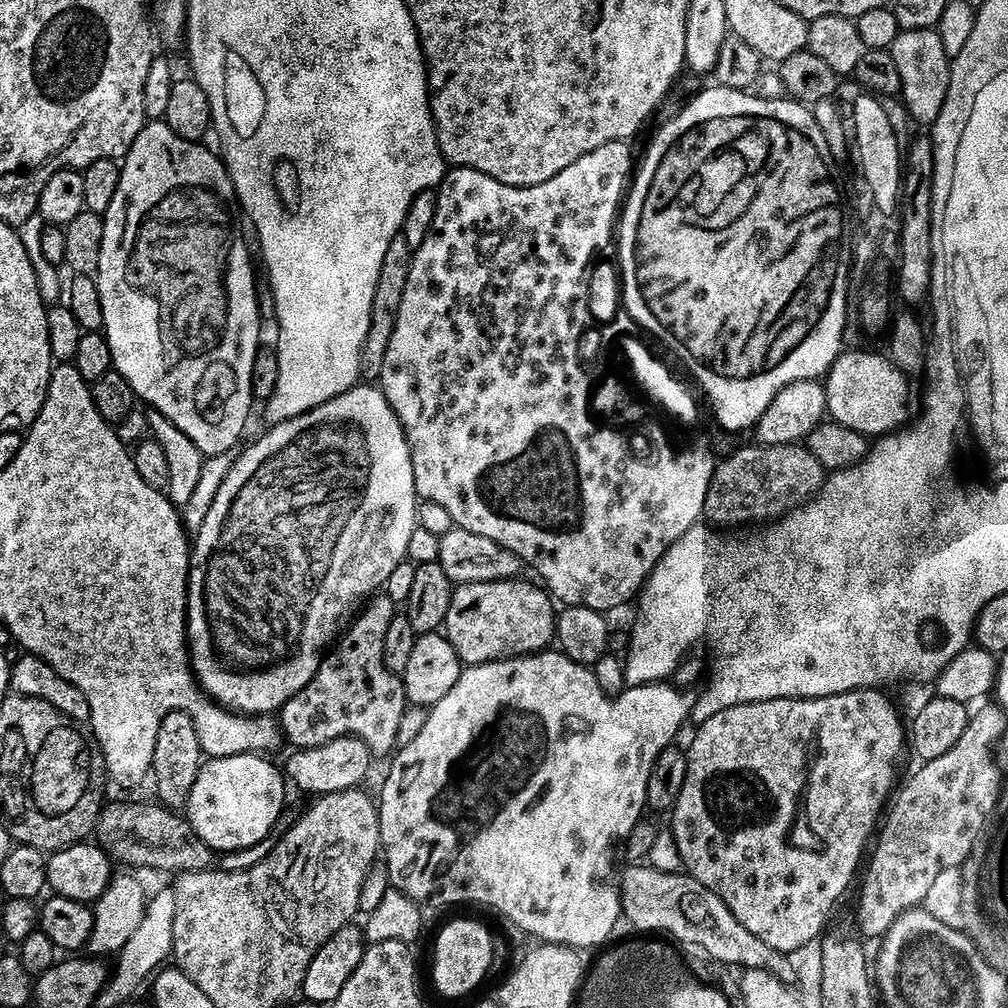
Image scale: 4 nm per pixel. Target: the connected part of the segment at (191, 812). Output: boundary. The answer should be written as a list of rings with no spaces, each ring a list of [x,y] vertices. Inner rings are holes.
[[[260,754],[209,759],[190,790],[186,819],[198,838],[217,854],[240,852],[260,844],[276,828],[284,812],[286,776]]]

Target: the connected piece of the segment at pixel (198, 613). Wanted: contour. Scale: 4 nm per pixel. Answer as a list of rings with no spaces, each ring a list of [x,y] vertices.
[[[218,492],[206,522],[194,538],[191,547],[188,580],[188,645],[192,659],[192,670],[204,692],[215,703],[231,711],[258,718],[263,716],[262,714],[279,713],[313,680],[311,678],[292,678],[292,659],[290,657],[261,670],[234,670],[236,672],[232,672],[222,666],[224,664],[214,647],[213,634],[211,634],[206,588],[209,566],[213,557],[219,552],[221,538],[231,516],[233,505],[228,492]]]

